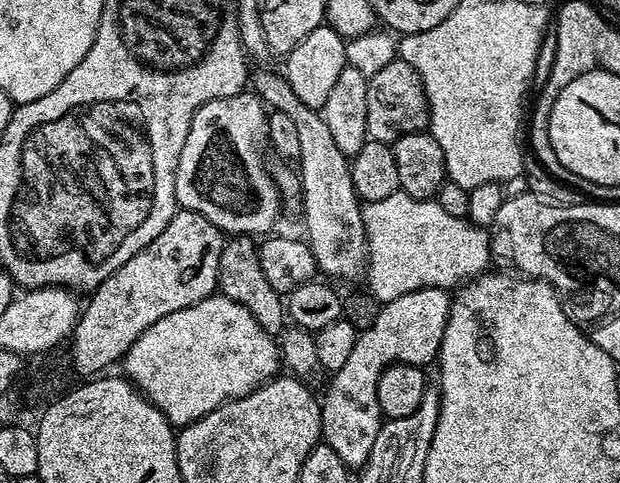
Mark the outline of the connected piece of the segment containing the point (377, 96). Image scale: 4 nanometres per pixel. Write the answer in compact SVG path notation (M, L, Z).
M398 56L387 68L375 72L367 84L367 135L372 141L392 144L399 136L420 134L429 124L429 101L419 72Z

